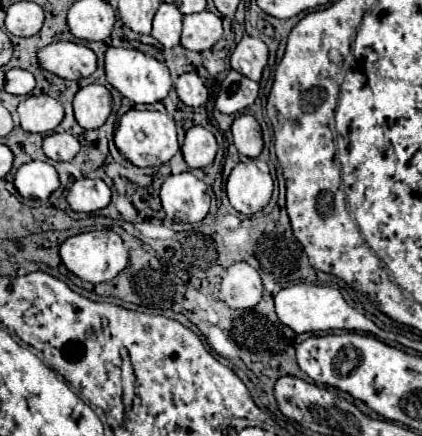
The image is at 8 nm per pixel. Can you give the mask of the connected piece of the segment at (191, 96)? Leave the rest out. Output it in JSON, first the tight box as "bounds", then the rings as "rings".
{"bounds":[175,73,209,107],"rings":[[[183,73],[181,77],[177,77],[175,81],[175,89],[179,99],[189,105],[189,107],[199,107],[205,105],[209,93],[207,87],[203,83],[203,79],[197,73]]]}

